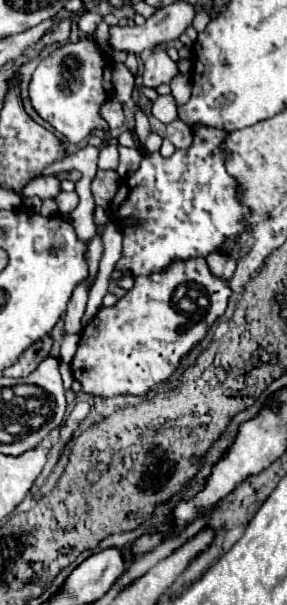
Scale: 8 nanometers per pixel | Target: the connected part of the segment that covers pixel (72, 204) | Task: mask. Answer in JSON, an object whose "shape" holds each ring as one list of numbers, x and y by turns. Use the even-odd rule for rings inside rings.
{"shape":[[61,191,61,193,55,197,55,203,57,203,57,207,59,207,59,213,69,215,69,213,77,207,79,197,77,197,77,193,75,193,75,191,71,191,71,193]]}

